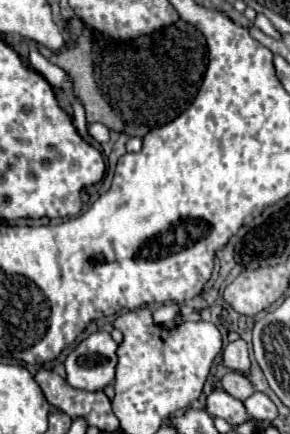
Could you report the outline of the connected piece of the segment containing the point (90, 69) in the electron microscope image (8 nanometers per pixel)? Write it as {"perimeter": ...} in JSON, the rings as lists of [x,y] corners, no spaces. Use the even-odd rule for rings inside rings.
{"perimeter":[[[78,17],[66,19],[64,29],[68,33],[66,45],[56,51],[50,61],[68,73],[72,81],[72,93],[84,105],[88,123],[102,123],[110,131],[118,131],[128,137],[144,137],[154,127],[162,127],[174,121],[182,111],[186,111],[202,85],[202,77],[208,65],[206,39],[192,23],[184,19],[178,19],[172,27],[164,27],[160,31],[154,31],[152,35],[142,35],[130,41],[102,37]]]}

